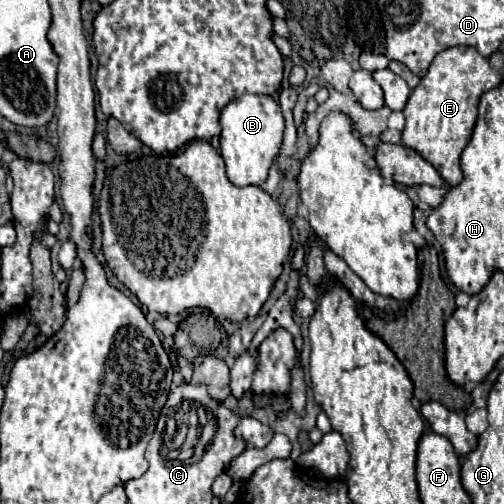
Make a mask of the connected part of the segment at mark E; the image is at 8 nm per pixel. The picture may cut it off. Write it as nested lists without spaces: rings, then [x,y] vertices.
[[[454,46],[440,52],[430,64],[426,76],[412,90],[406,106],[406,126],[402,132],[402,144],[418,152],[424,160],[428,160],[446,186],[456,186],[462,180],[460,172],[460,154],[470,142],[480,96],[486,90],[492,90],[502,82],[502,74],[494,70],[488,58],[480,56],[480,52],[472,46]]]

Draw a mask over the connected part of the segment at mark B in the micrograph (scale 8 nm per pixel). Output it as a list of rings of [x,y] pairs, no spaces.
[[[244,94],[222,110],[220,126],[220,156],[226,162],[228,180],[236,186],[260,186],[266,180],[268,170],[282,148],[284,116],[280,106],[274,102],[272,96]]]

